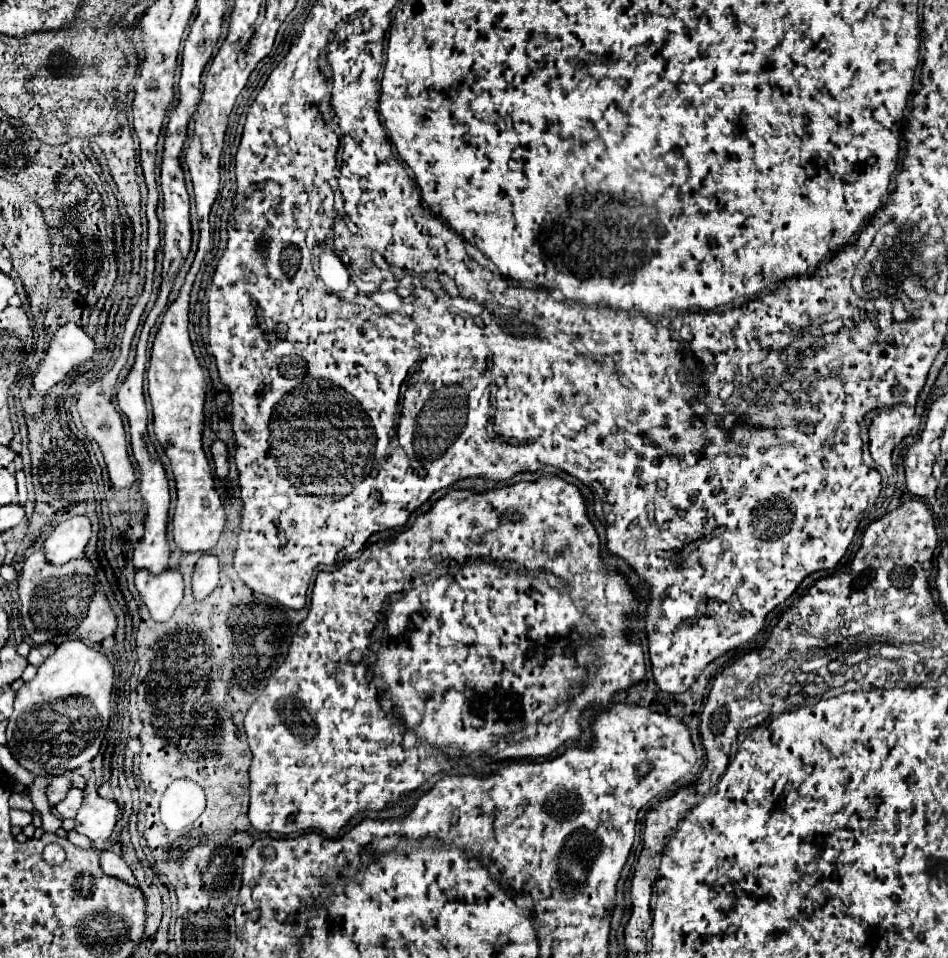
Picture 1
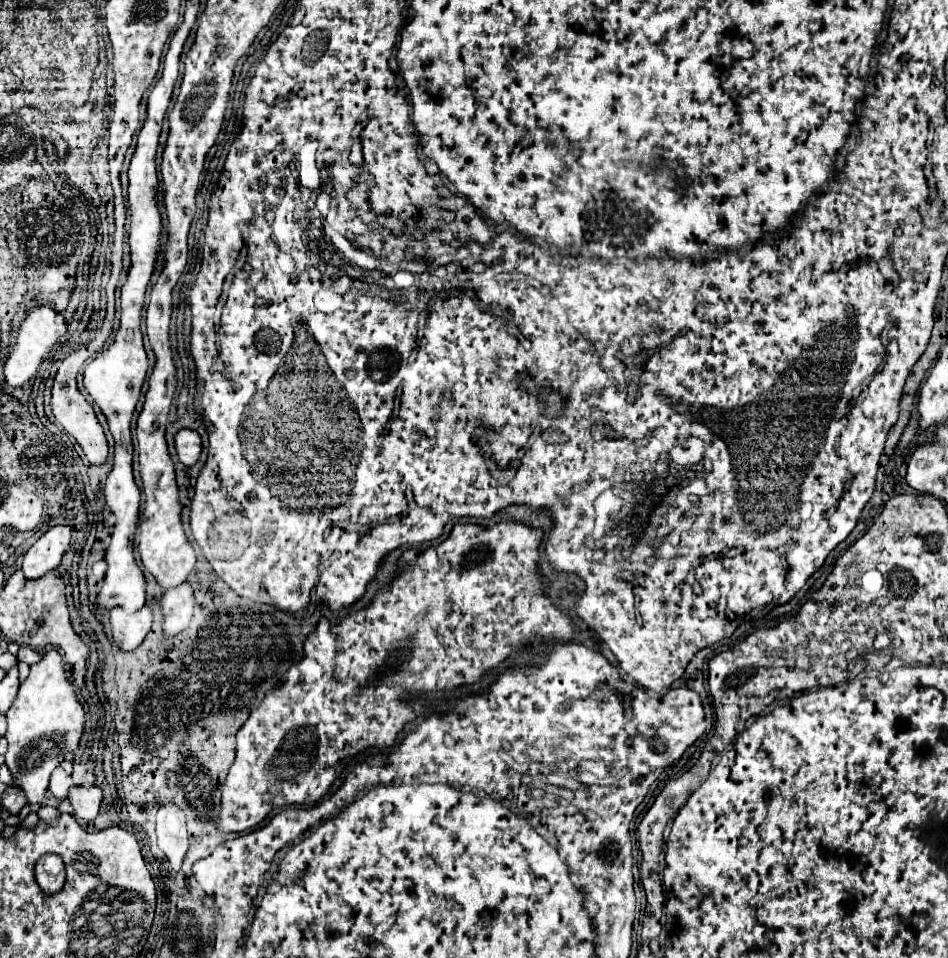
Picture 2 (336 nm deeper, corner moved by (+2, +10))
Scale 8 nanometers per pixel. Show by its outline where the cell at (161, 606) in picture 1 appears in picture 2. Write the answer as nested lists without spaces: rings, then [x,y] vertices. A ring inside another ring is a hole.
[[[147,604],[133,614],[115,606],[111,610],[113,642],[117,642],[121,650],[135,650],[151,630],[151,622],[153,622],[153,614]]]

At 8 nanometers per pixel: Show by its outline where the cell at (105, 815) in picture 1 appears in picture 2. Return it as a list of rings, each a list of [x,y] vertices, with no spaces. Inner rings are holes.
[[[75,786],[69,790],[69,802],[73,804],[73,816],[77,820],[93,820],[99,814],[103,790],[99,786]]]

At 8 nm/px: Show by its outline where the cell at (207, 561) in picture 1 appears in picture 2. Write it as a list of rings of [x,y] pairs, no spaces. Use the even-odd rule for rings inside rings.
[[[183,582],[177,588],[171,588],[165,592],[163,600],[163,614],[165,614],[165,632],[167,636],[175,636],[181,630],[189,626],[189,620],[193,616],[193,606],[195,606],[195,594],[193,586],[189,582]]]

